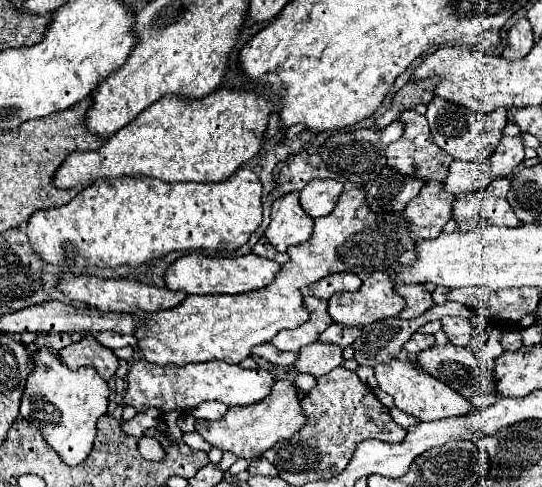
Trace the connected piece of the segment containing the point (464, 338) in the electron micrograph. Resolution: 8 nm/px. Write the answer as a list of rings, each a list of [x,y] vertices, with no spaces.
[[[447,316],[447,318],[441,318],[441,322],[443,322],[443,330],[445,330],[449,342],[453,342],[457,346],[465,346],[465,348],[471,348],[473,346],[475,338],[471,334],[469,320]]]

